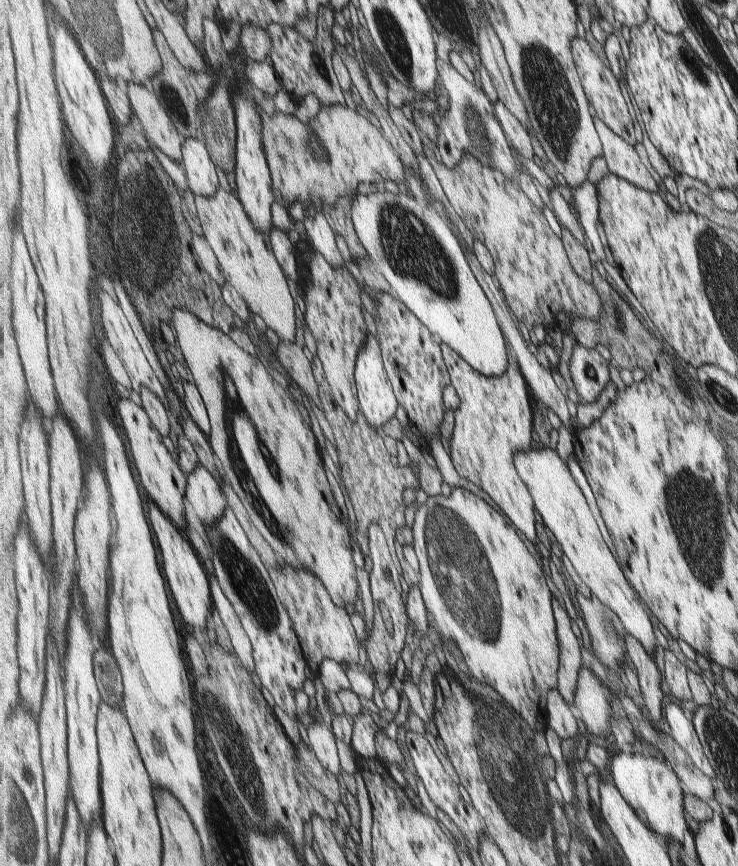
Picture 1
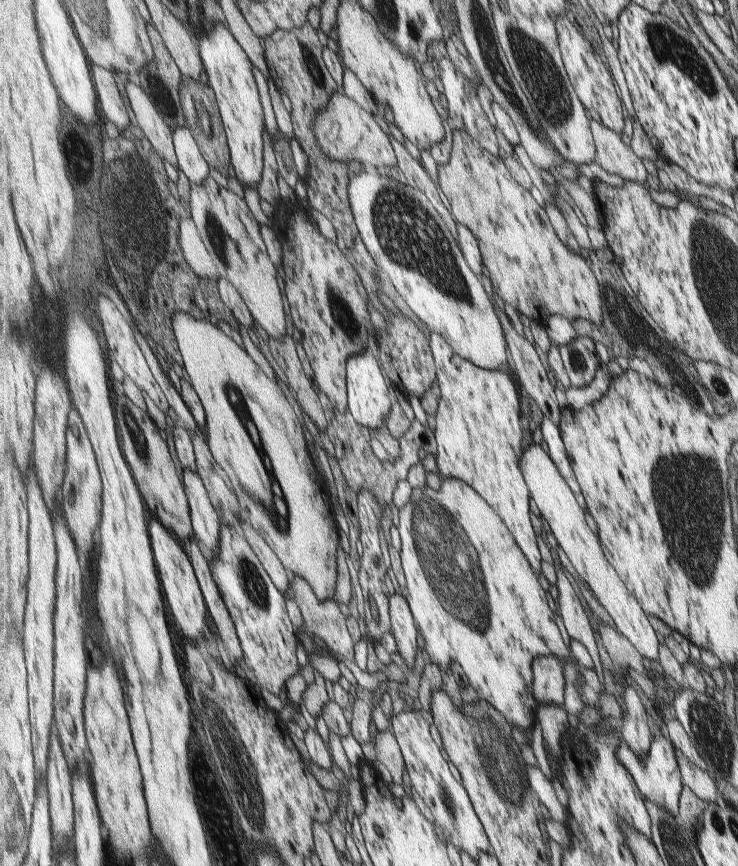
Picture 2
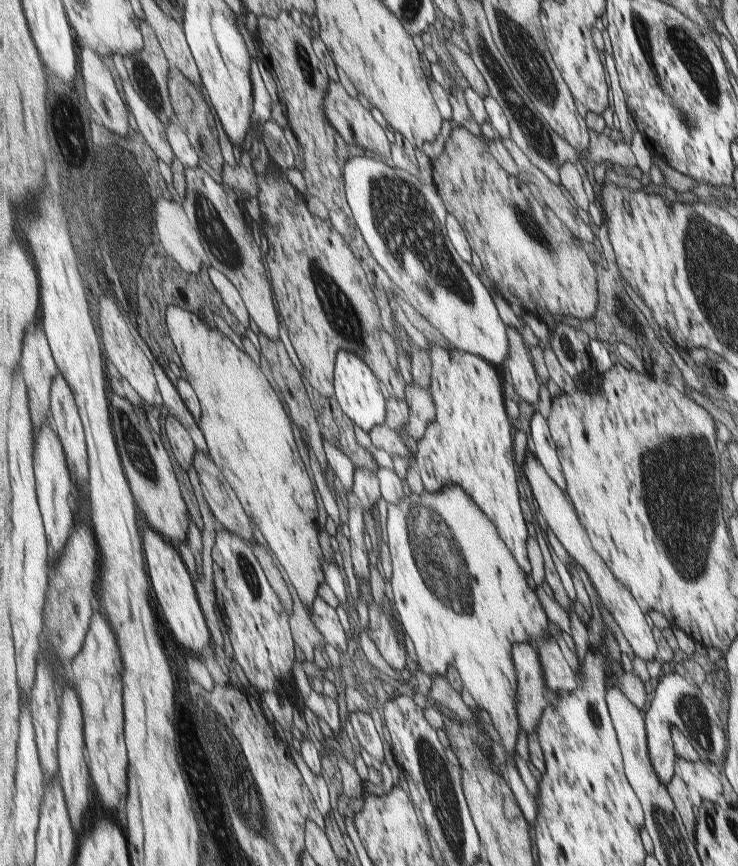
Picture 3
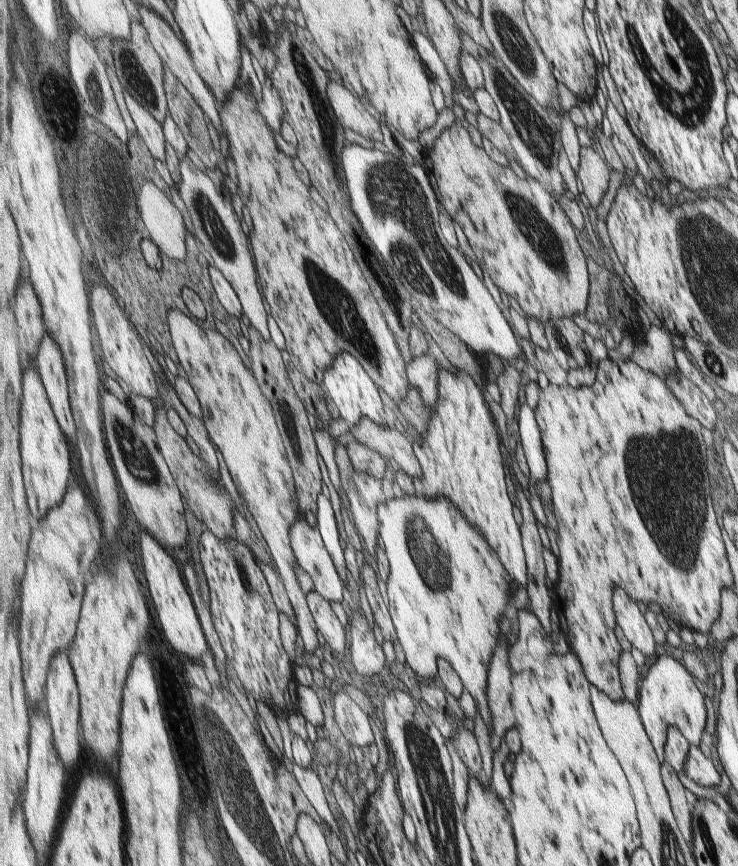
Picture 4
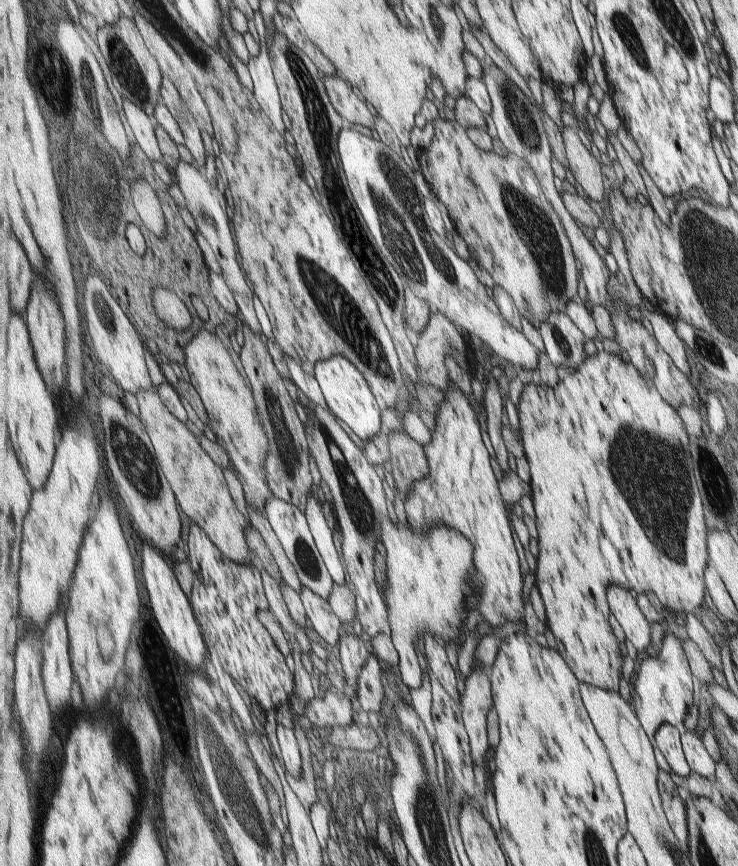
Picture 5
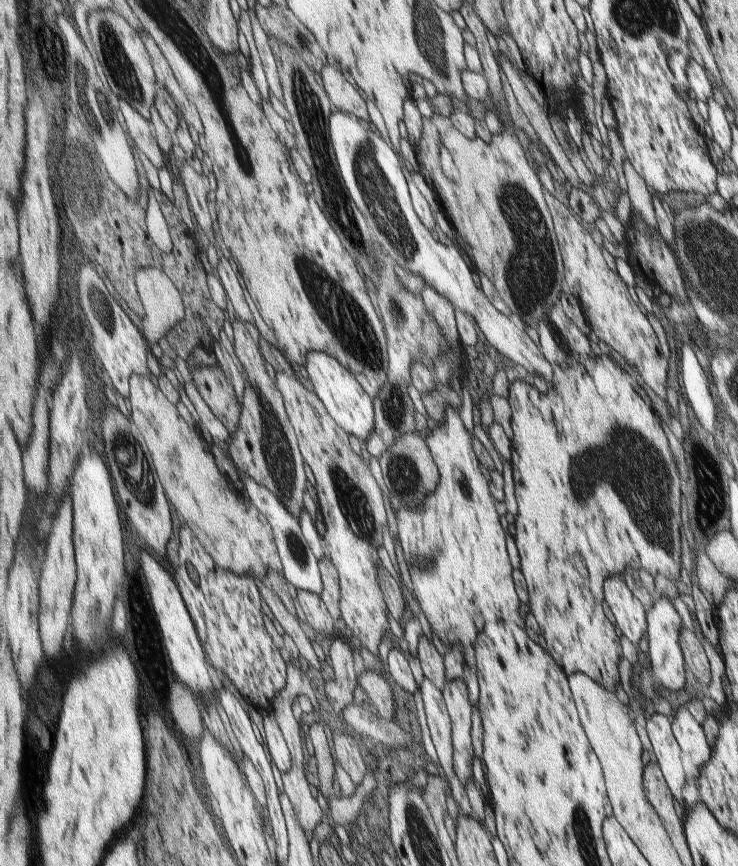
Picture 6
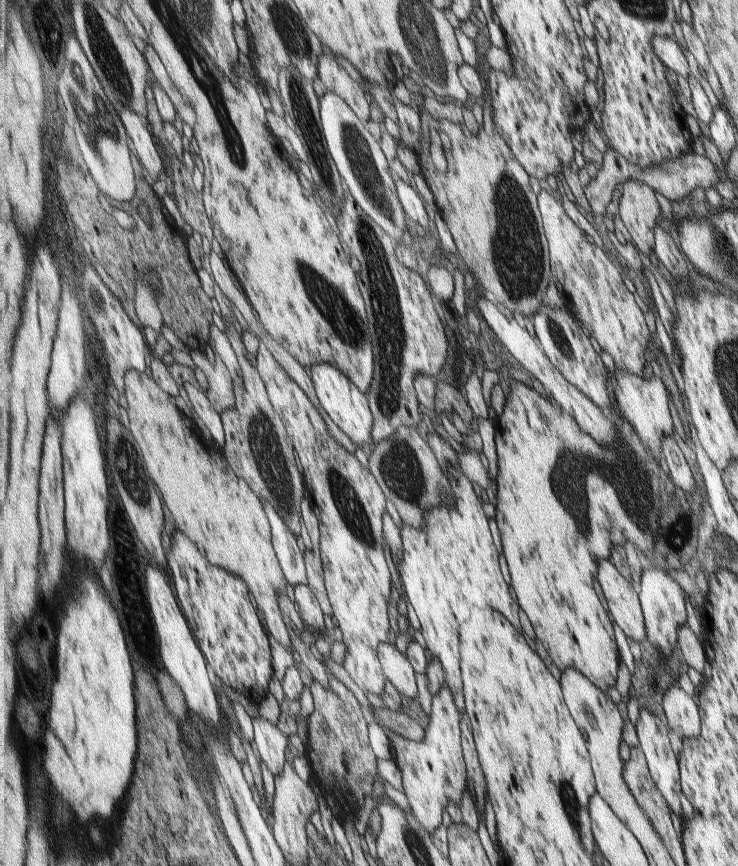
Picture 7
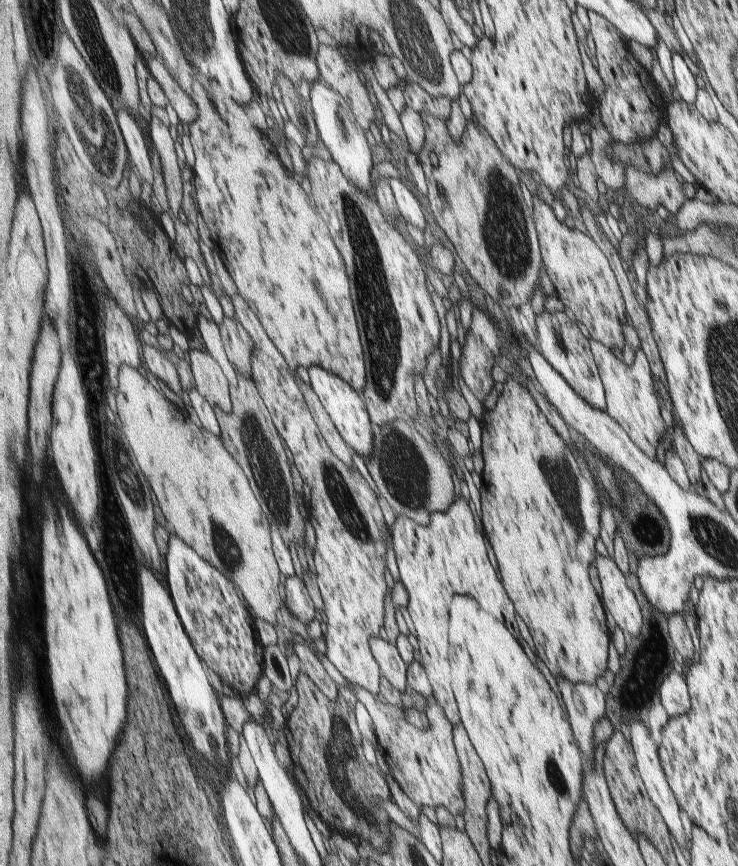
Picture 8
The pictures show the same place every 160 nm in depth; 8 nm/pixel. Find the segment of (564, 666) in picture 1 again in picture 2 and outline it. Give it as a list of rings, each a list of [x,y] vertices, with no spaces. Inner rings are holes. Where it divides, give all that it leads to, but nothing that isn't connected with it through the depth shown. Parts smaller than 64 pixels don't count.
[[[555,655],[540,656],[534,662],[534,693],[539,704],[565,704],[563,662]]]

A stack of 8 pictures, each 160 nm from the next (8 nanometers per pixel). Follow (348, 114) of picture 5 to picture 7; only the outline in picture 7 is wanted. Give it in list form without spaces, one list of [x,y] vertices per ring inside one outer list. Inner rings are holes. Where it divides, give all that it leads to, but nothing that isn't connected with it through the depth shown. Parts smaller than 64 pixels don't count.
[[[333,54],[320,56],[319,76],[326,90],[338,94],[365,124],[371,120],[371,106],[367,102],[369,93],[361,88],[363,84],[355,82],[347,70],[339,66]]]

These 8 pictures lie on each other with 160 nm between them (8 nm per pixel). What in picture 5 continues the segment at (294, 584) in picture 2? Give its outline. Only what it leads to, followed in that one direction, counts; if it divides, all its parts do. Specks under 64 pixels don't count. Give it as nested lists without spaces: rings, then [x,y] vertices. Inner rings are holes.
[[[303,586],[300,595],[314,630],[325,643],[339,646],[343,635],[342,620],[333,610],[331,603],[309,587]]]

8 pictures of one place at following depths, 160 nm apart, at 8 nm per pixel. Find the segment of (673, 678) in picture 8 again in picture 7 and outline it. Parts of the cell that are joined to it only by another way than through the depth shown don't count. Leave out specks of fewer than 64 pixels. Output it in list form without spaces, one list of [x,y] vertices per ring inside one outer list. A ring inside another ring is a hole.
[[[679,686],[670,687],[662,696],[662,709],[667,724],[679,740],[699,736],[700,718],[697,702]]]

